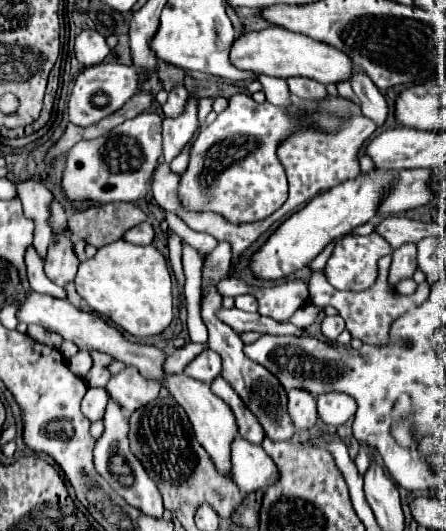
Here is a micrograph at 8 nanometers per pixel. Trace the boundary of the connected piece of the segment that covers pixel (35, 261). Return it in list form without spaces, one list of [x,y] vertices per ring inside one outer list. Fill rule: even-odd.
[[[33,247],[25,255],[25,263],[27,263],[27,279],[29,279],[29,285],[31,285],[33,291],[49,293],[53,297],[65,299],[65,289],[63,287],[57,287],[55,283],[47,283],[47,277],[43,273],[43,261],[41,261],[41,257],[37,255],[37,251]]]

